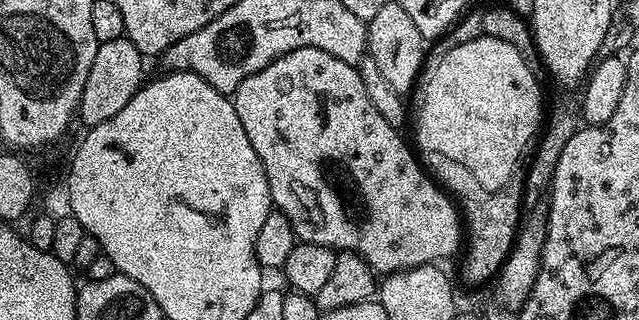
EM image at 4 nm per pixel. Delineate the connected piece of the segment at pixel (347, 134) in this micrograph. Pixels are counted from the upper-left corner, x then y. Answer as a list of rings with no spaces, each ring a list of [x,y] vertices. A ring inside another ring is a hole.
[[[300,48],[285,56],[272,60],[263,70],[243,78],[239,86],[231,94],[235,114],[239,114],[239,122],[243,122],[243,131],[251,146],[255,146],[255,154],[259,154],[259,162],[263,162],[263,170],[267,174],[267,186],[271,190],[273,208],[283,213],[293,227],[293,233],[303,244],[327,246],[337,252],[354,252],[359,254],[371,266],[374,274],[396,274],[407,272],[410,268],[418,268],[424,264],[445,262],[448,256],[456,257],[463,248],[463,221],[459,208],[444,188],[440,187],[428,171],[421,169],[419,161],[413,157],[414,149],[401,141],[402,133],[375,110],[371,97],[367,94],[367,86],[363,86],[360,71],[347,62],[339,62],[335,54],[327,54],[327,50],[318,48]]]

